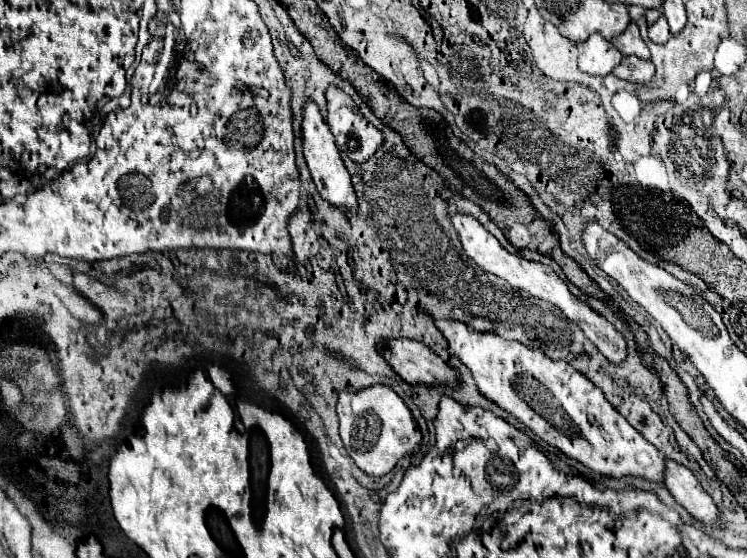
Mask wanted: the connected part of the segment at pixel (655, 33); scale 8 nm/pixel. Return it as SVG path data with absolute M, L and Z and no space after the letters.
M661 15L661 17L649 27L649 39L651 39L653 43L665 43L669 37L671 37L671 31L669 31L667 19Z

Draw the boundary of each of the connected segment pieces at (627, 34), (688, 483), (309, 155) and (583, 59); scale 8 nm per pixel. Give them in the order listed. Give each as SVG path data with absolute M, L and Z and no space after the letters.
M629 23L629 27L617 35L617 39L611 39L611 43L623 53L623 55L637 55L639 59L649 59L649 49L643 43L639 35L639 27L635 23Z
M665 459L665 487L675 497L675 501L683 505L695 519L701 519L703 523L719 521L713 499L705 495L703 487L697 483L695 475L687 467Z
M307 101L303 103L303 121L301 121L301 143L303 143L303 157L305 157L305 163L311 171L311 177L313 177L313 183L317 187L317 191L321 193L323 199L331 201L333 205L341 207L341 209L357 209L357 203L355 203L355 195L353 195L353 185L351 185L351 177L341 161L341 155L339 155L339 149L335 145L335 139L333 139L333 133L329 129L329 125L323 121L321 113L319 113L319 107L317 103L313 101Z
M591 35L579 55L579 71L595 77L605 77L621 63L623 55L601 35Z

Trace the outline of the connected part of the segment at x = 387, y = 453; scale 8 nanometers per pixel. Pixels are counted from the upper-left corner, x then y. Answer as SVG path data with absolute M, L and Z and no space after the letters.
M373 385L359 393L339 391L337 415L343 447L355 461L355 465L367 475L387 475L401 457L409 455L421 443L421 431L409 407L387 385Z

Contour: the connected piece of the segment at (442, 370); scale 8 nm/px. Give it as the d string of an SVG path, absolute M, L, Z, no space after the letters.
M383 339L381 345L385 361L407 383L459 383L457 373L423 343L413 339Z

